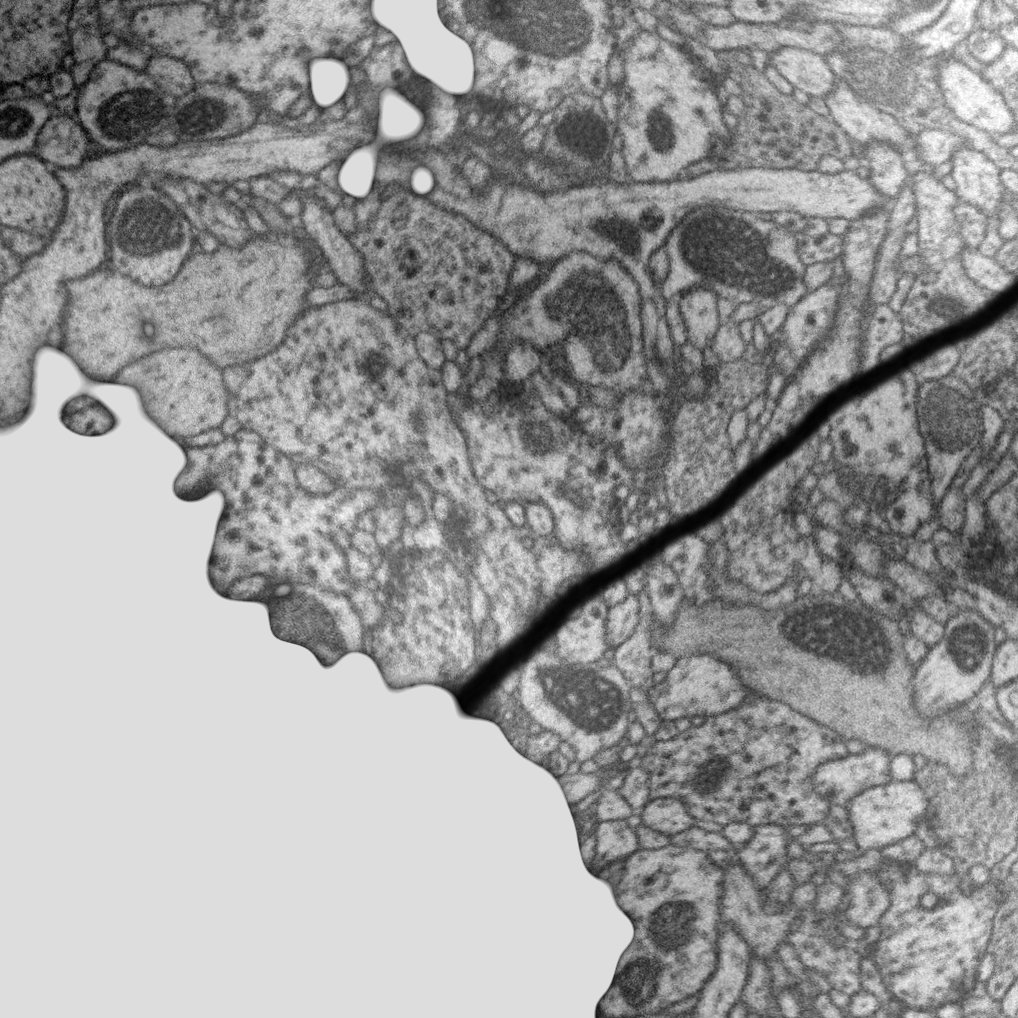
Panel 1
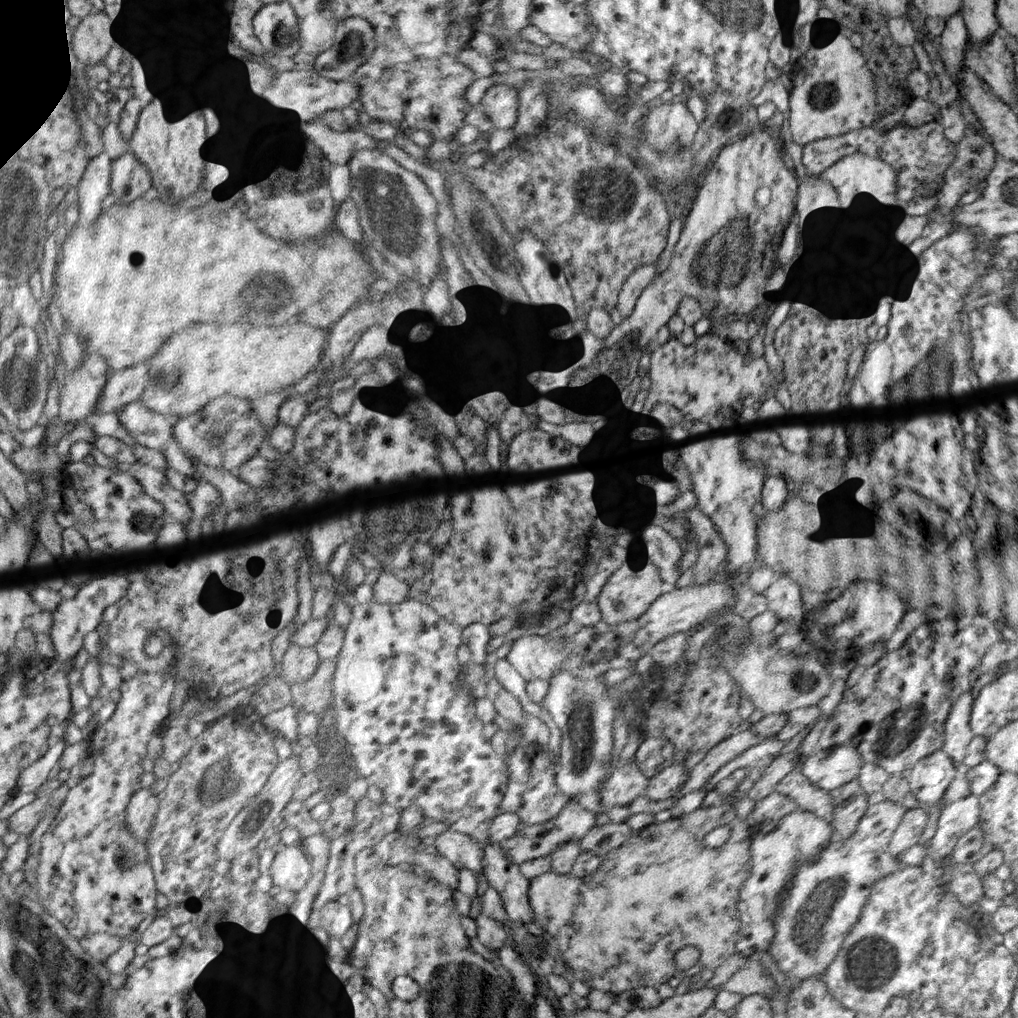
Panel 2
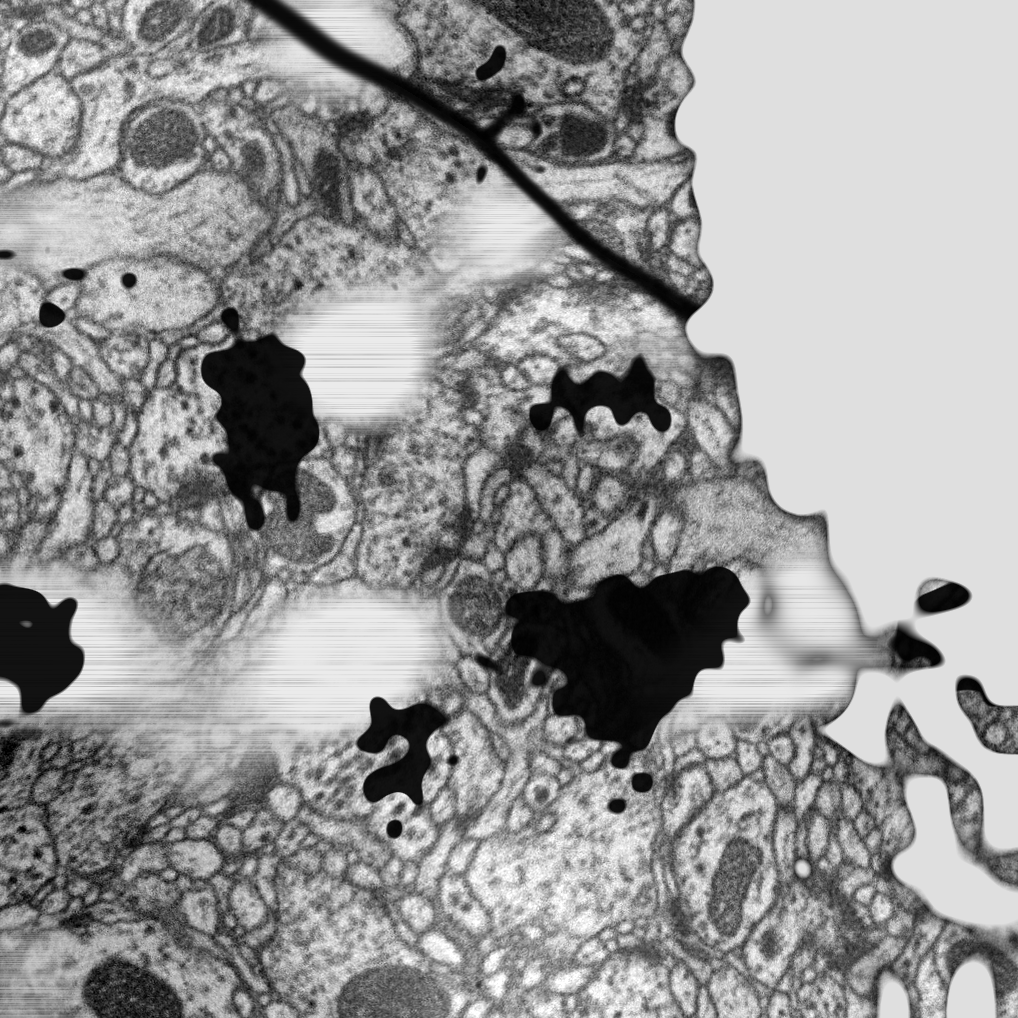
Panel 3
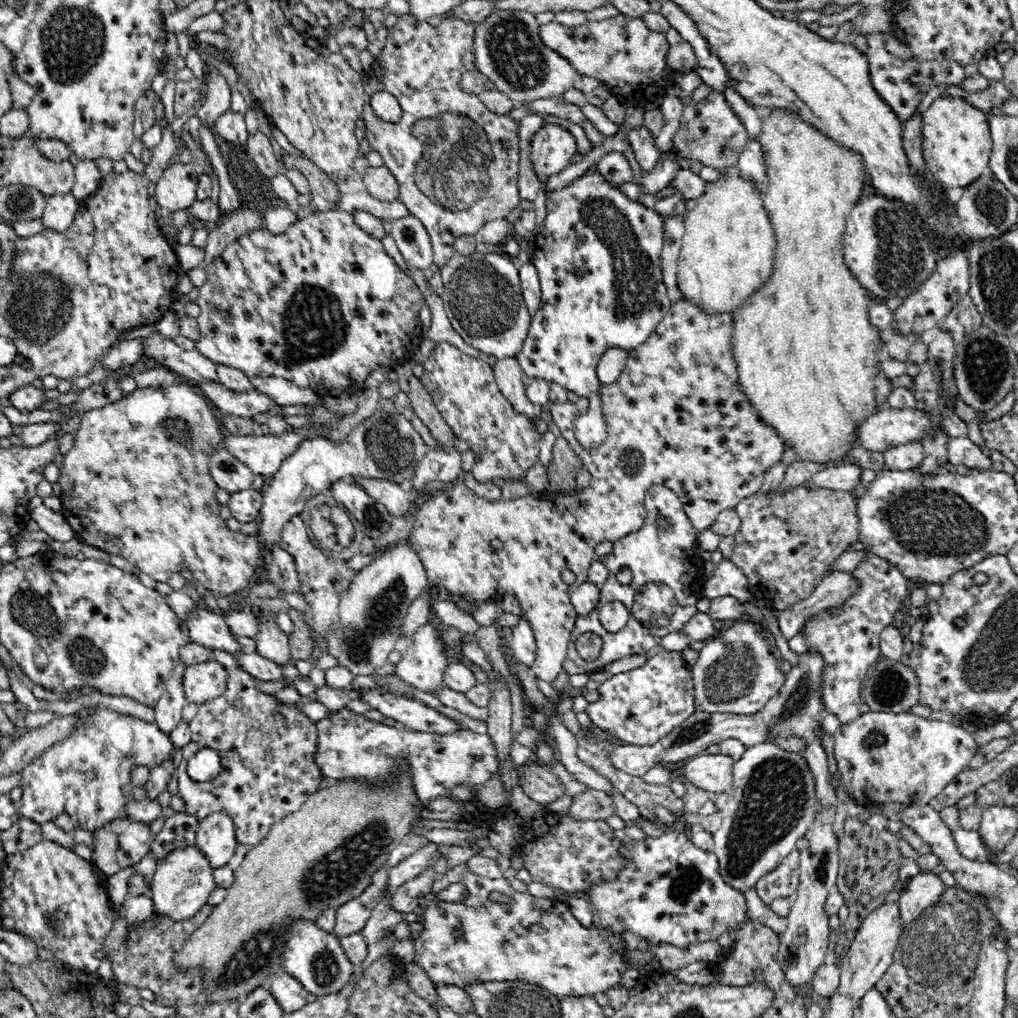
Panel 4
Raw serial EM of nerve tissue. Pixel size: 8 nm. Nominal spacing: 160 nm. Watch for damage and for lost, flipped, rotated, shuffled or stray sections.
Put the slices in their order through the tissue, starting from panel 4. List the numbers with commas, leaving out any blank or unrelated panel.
4, 1, 3, 2

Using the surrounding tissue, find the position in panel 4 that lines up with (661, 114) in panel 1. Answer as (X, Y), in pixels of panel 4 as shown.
(883, 755)

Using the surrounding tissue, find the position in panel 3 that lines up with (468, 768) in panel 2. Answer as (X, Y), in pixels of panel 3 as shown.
(399, 751)

